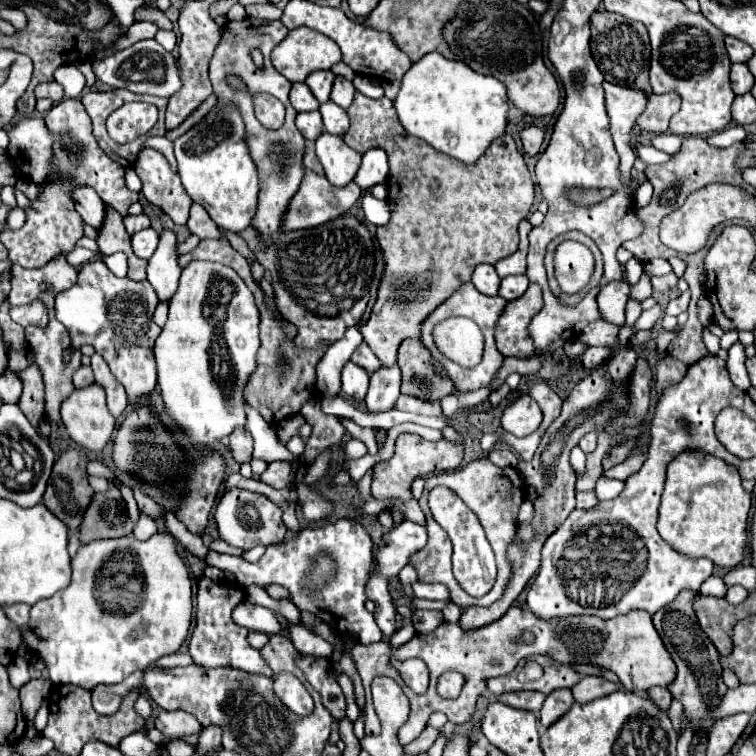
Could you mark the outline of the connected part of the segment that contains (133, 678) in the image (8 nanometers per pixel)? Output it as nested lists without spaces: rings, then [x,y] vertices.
[[[134,672],[128,676],[128,680],[114,684],[114,686],[98,686],[92,690],[92,704],[98,714],[114,714],[122,702],[122,696],[132,690],[142,686],[142,672]]]

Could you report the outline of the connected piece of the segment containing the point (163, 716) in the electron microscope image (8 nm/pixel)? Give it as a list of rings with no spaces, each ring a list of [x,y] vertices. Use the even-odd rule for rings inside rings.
[[[174,710],[174,712],[160,712],[154,726],[168,736],[182,736],[182,734],[196,734],[202,730],[200,722],[184,712],[184,710]]]

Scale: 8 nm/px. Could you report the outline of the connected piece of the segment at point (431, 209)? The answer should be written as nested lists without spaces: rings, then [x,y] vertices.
[[[356,92],[356,98],[346,112],[350,116],[350,128],[344,134],[344,142],[360,154],[364,154],[368,148],[384,148],[390,164],[390,176],[386,184],[392,218],[386,226],[376,228],[376,240],[380,244],[386,268],[378,286],[378,298],[372,314],[358,330],[380,362],[384,366],[392,366],[396,364],[396,352],[402,340],[420,336],[420,324],[436,310],[436,306],[448,300],[448,296],[452,296],[460,284],[470,282],[472,268],[476,268],[476,264],[496,264],[500,258],[516,252],[520,242],[518,224],[530,214],[534,204],[534,184],[522,152],[508,134],[498,138],[486,150],[486,154],[478,158],[476,164],[466,166],[464,162],[438,152],[424,140],[410,136],[398,122],[392,102],[384,96],[372,100]]]

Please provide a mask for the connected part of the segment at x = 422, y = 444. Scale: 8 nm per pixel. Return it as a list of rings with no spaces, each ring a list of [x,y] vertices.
[[[400,434],[396,440],[396,452],[389,461],[377,463],[373,466],[374,475],[372,481],[372,496],[376,500],[410,500],[412,492],[410,486],[418,476],[424,474],[434,474],[434,472],[450,472],[456,470],[462,464],[464,458],[464,448],[450,444],[446,440],[438,442],[428,442],[420,438],[418,434]]]

